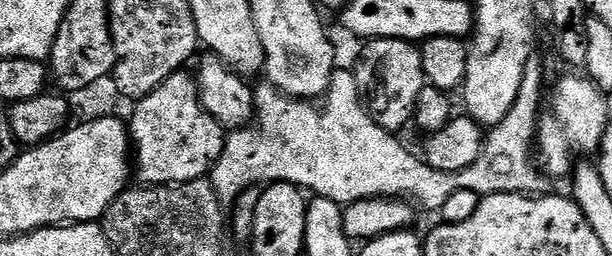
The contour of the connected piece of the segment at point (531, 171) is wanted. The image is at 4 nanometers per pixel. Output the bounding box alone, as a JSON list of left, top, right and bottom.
[209,50,549,208]

